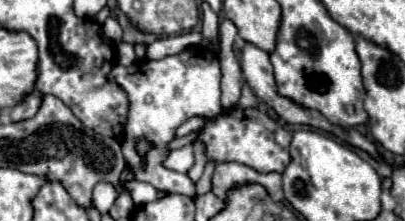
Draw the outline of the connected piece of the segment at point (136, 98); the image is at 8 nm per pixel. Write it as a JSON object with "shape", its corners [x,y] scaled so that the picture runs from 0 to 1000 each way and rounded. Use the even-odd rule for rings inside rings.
{"shape":[[[462,213],[442,249],[402,258],[393,276],[373,267],[343,267],[319,303],[284,294],[269,339],[289,385],[299,385],[319,430],[319,520],[314,520],[314,575],[299,647],[304,710],[314,729],[314,756],[323,765],[328,801],[338,819],[363,819],[383,855],[402,873],[442,873],[462,891],[481,891],[481,828],[452,792],[412,765],[402,729],[417,692],[417,647],[432,629],[432,593],[442,566],[452,566],[462,538],[496,520],[496,529],[536,529],[551,511],[546,484],[546,303],[536,249],[501,213]],[[338,638],[363,638],[378,665],[348,701],[333,665]]]}

